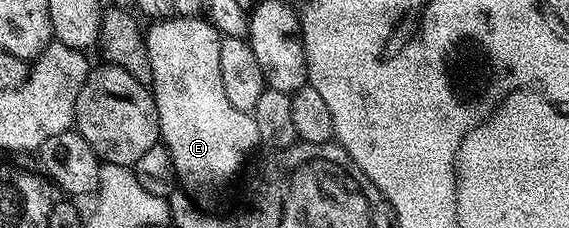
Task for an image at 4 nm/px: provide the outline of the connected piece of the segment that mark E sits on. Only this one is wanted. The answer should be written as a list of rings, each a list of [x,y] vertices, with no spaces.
[[[164,17],[154,20],[147,27],[145,38],[147,48],[149,49],[149,65],[153,65],[153,94],[155,104],[157,105],[157,113],[159,114],[159,133],[161,142],[164,147],[169,149],[169,153],[173,157],[173,165],[175,166],[176,180],[181,184],[182,190],[190,195],[191,199],[200,201],[200,199],[211,199],[235,174],[239,171],[239,166],[247,159],[247,154],[254,147],[260,146],[259,134],[257,133],[257,121],[253,121],[250,111],[242,111],[241,109],[233,109],[233,105],[229,105],[229,97],[225,97],[225,85],[221,85],[221,36],[219,30],[208,23],[203,17]]]

